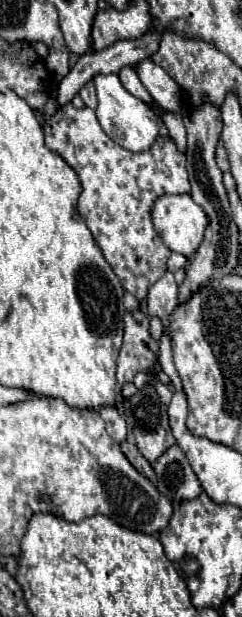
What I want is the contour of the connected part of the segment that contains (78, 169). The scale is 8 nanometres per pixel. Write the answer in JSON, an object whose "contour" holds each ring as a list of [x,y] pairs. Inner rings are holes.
{"contour":[[[71,103],[59,107],[55,115],[45,119],[43,131],[47,149],[59,153],[83,183],[77,209],[103,251],[105,261],[125,291],[135,295],[135,299],[145,299],[149,287],[167,271],[165,263],[171,255],[153,227],[151,207],[161,195],[189,191],[185,155],[177,151],[169,137],[161,135],[147,151],[127,151],[105,135],[93,109],[75,109]]]}

